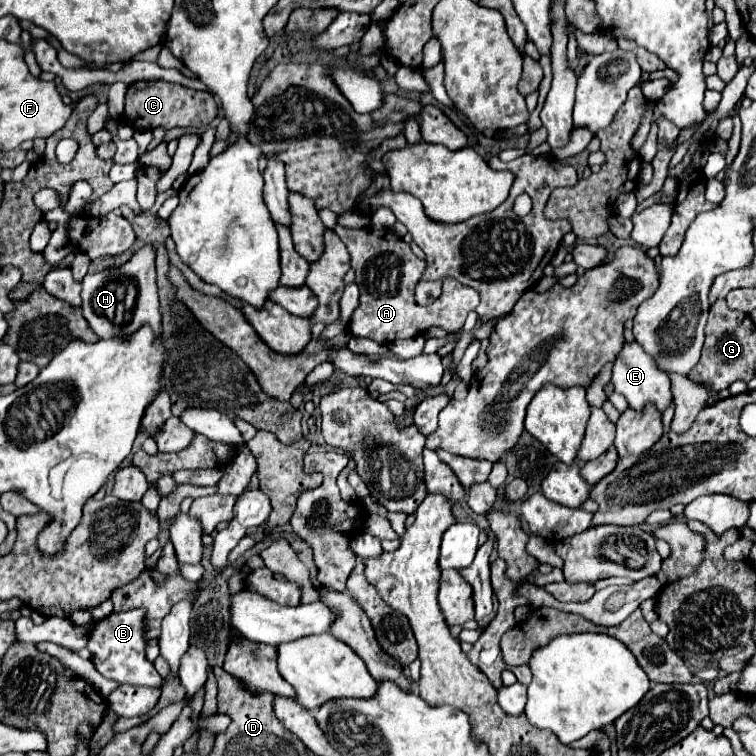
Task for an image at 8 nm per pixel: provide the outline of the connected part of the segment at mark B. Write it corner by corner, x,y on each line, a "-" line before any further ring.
130,609
124,613
112,613
92,627
86,649
90,651
90,661
94,663
98,673
116,683
128,683
128,685
160,687
164,683
154,665
146,659
148,639
144,637
146,631
144,617
146,617
144,609

